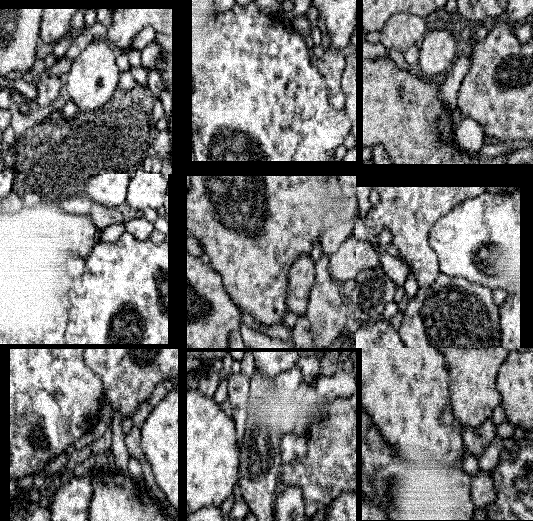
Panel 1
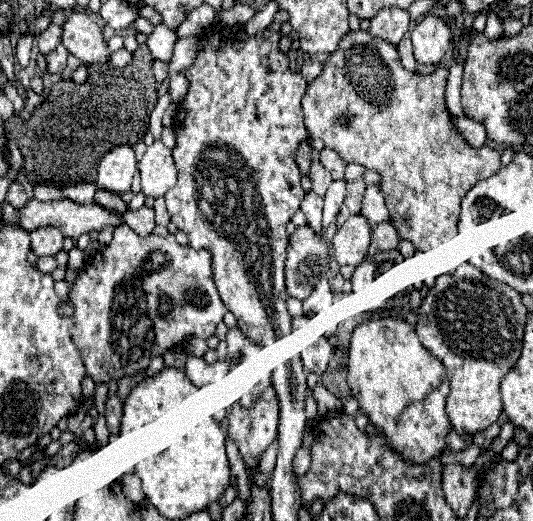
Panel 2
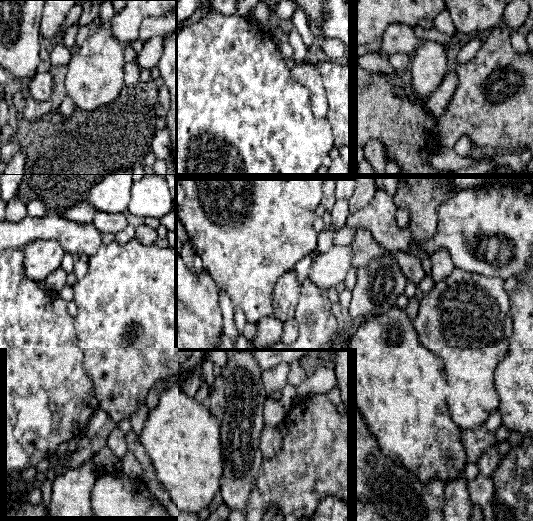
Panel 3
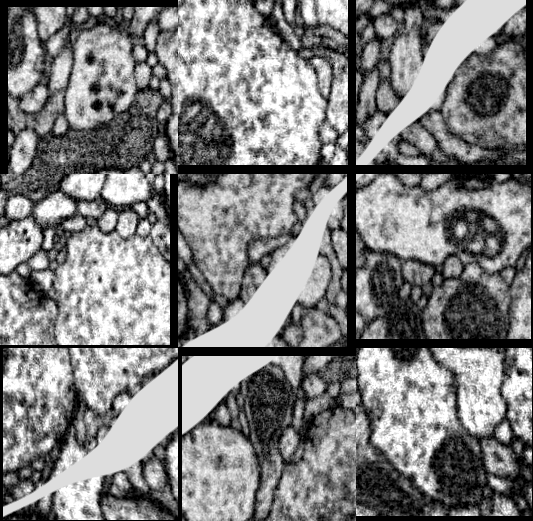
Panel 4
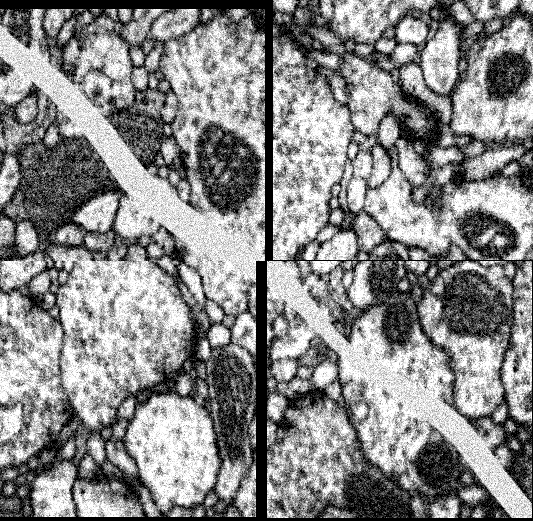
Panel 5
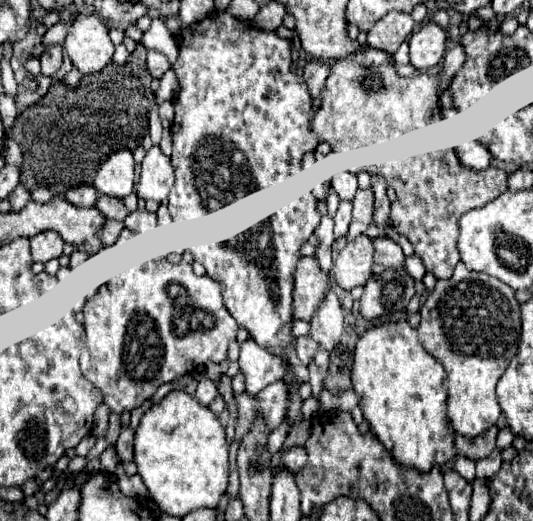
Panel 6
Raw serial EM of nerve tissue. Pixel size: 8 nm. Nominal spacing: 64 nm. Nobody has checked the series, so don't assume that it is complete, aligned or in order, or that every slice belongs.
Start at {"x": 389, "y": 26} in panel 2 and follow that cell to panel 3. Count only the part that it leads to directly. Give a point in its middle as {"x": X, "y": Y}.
{"x": 399, "y": 38}

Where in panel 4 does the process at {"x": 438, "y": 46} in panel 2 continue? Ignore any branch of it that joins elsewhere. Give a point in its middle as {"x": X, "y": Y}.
{"x": 407, "y": 66}

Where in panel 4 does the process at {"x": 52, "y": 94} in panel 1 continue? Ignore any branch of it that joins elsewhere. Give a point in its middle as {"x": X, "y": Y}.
{"x": 31, "y": 104}

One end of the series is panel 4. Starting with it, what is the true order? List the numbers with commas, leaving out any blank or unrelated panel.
4, 5, 3, 1, 6, 2

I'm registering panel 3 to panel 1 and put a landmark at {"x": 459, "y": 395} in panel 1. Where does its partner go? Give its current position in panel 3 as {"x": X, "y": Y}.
{"x": 454, "y": 397}

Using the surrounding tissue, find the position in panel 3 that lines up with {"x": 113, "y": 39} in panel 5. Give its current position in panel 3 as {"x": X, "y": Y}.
{"x": 107, "y": 36}

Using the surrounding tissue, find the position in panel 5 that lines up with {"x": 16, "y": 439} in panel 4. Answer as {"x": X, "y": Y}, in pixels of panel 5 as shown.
{"x": 4, "y": 444}

